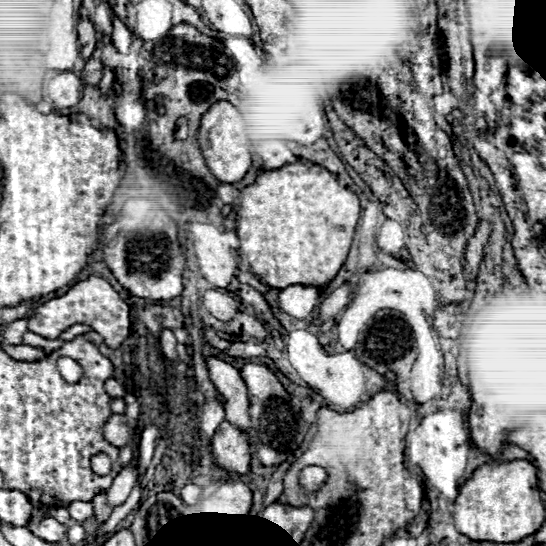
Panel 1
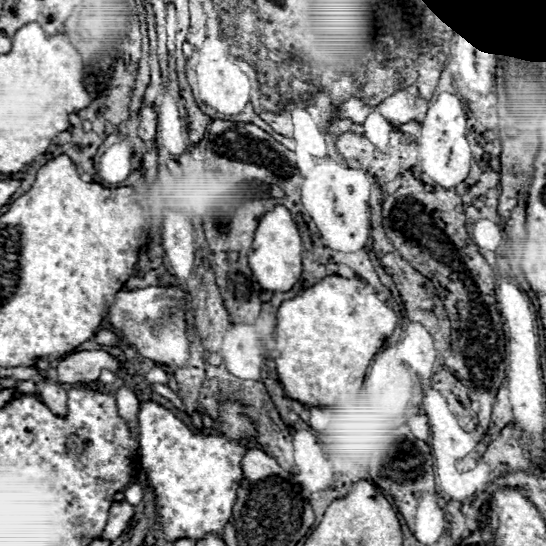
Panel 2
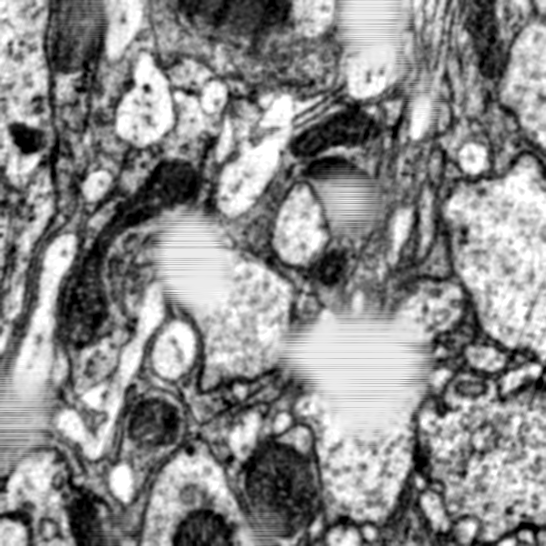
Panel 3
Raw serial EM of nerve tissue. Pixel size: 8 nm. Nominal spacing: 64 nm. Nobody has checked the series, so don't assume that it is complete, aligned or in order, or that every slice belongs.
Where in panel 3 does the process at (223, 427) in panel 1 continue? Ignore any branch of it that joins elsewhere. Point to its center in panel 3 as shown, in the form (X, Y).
(343, 540)

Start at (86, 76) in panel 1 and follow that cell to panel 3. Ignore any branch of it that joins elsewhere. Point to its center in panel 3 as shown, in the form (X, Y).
(436, 159)

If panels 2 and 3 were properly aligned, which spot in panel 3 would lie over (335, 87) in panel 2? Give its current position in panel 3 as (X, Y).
(259, 55)

